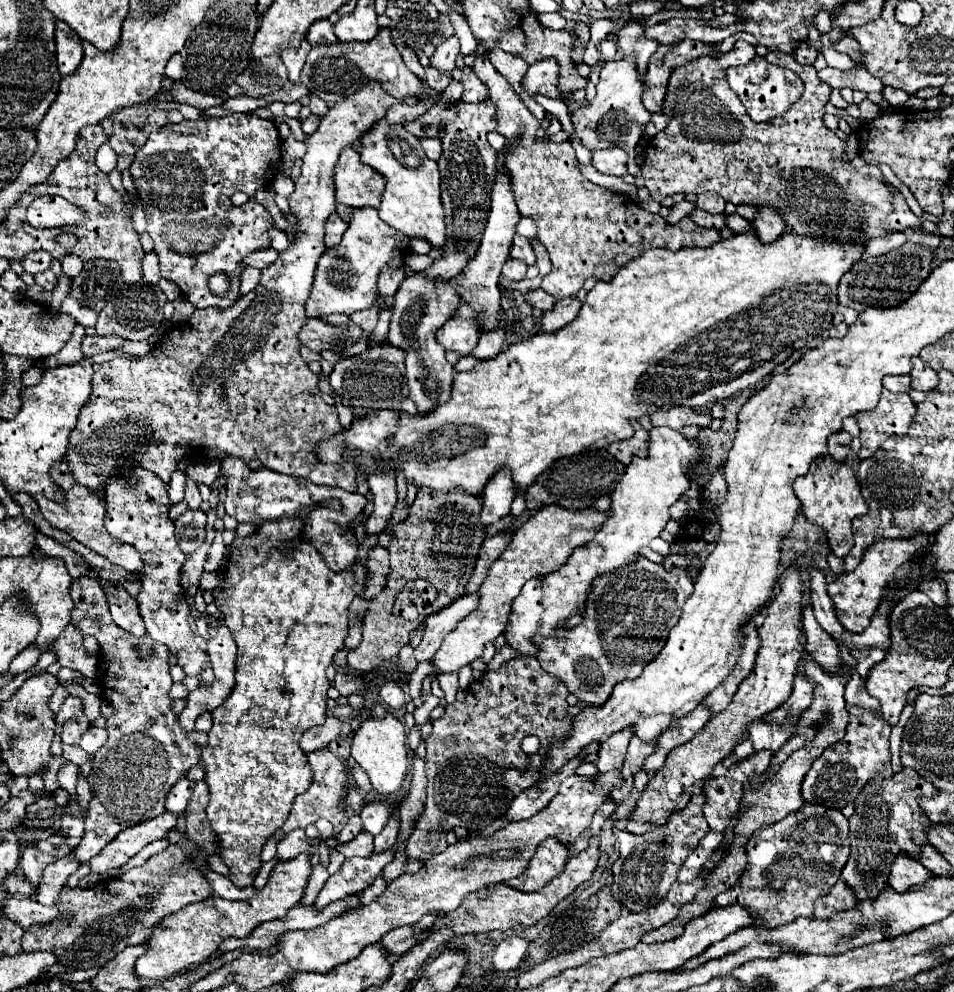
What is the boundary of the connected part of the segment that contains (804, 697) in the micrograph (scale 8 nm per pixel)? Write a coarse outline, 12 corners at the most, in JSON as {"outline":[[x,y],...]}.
{"outline":[[798,667],[790,699],[768,717],[768,723],[784,723],[788,715],[800,715],[812,703],[814,685]]}

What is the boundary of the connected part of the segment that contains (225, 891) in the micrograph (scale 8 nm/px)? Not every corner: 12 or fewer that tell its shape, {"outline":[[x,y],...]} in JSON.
{"outline":[[204,873],[214,893],[226,899],[246,899],[256,893],[254,887],[239,889],[228,877]]}

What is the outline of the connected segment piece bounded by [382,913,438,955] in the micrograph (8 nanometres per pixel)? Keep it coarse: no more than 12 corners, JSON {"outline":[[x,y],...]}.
{"outline":[[438,913],[422,917],[384,937],[384,947],[404,955],[416,945],[416,935],[436,923]]}

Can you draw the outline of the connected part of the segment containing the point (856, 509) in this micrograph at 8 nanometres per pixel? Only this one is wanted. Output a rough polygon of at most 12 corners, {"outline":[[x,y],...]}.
{"outline":[[824,457],[794,481],[804,517],[826,531],[836,557],[868,513],[846,463]]}

